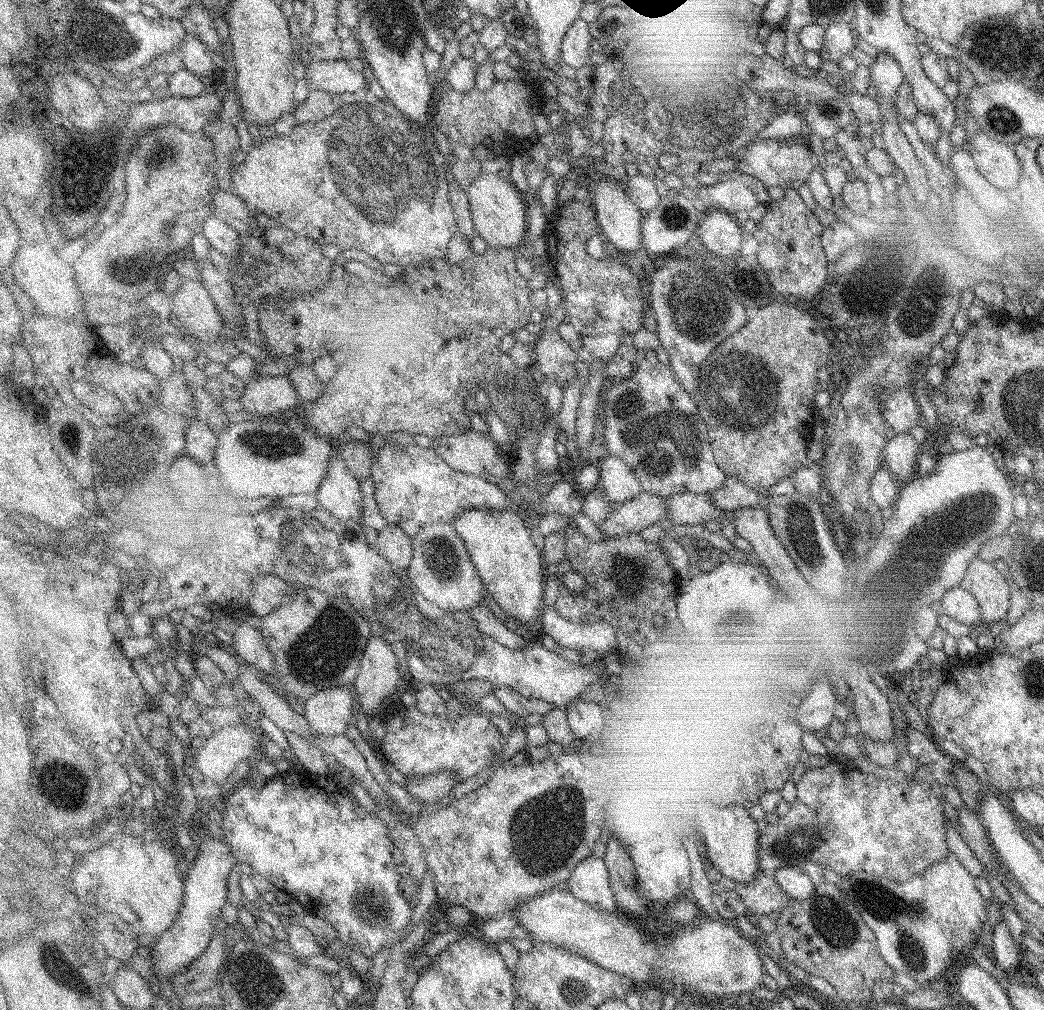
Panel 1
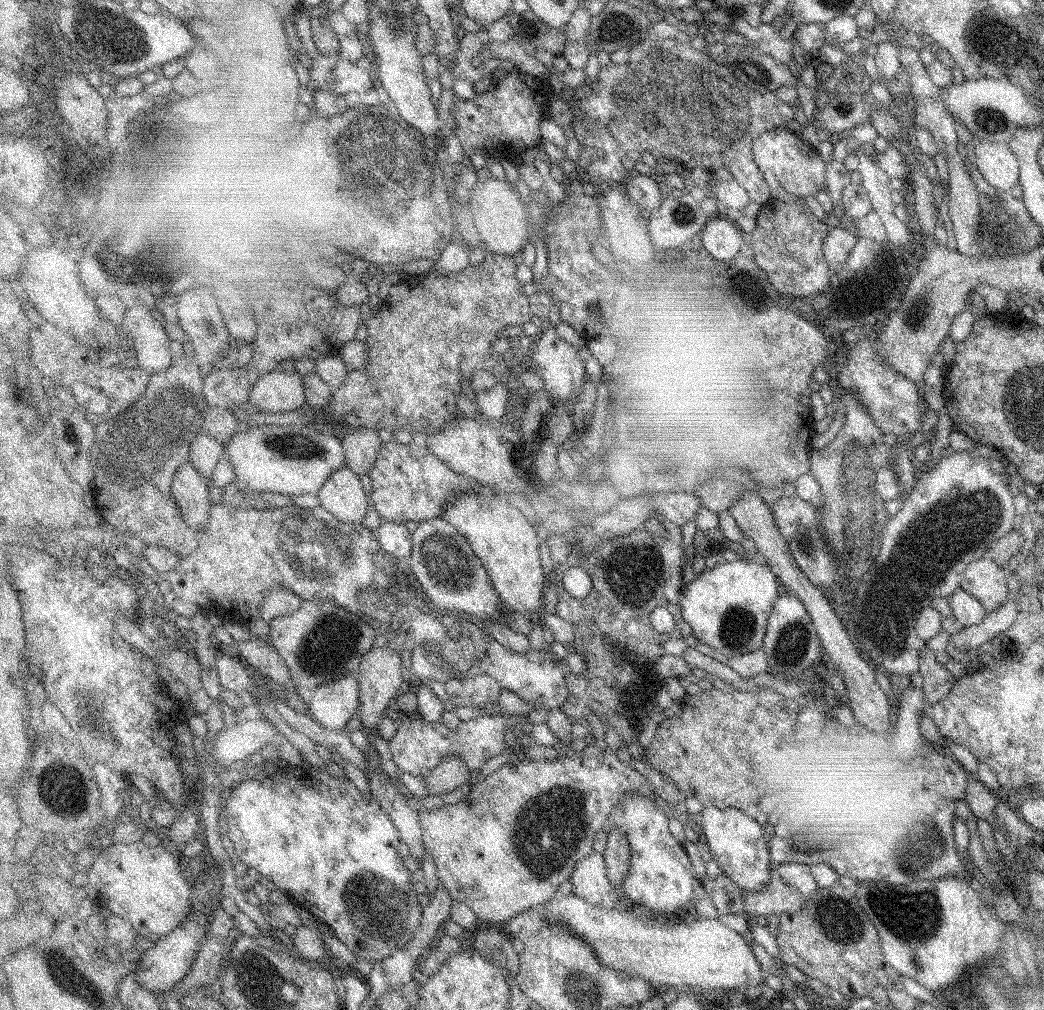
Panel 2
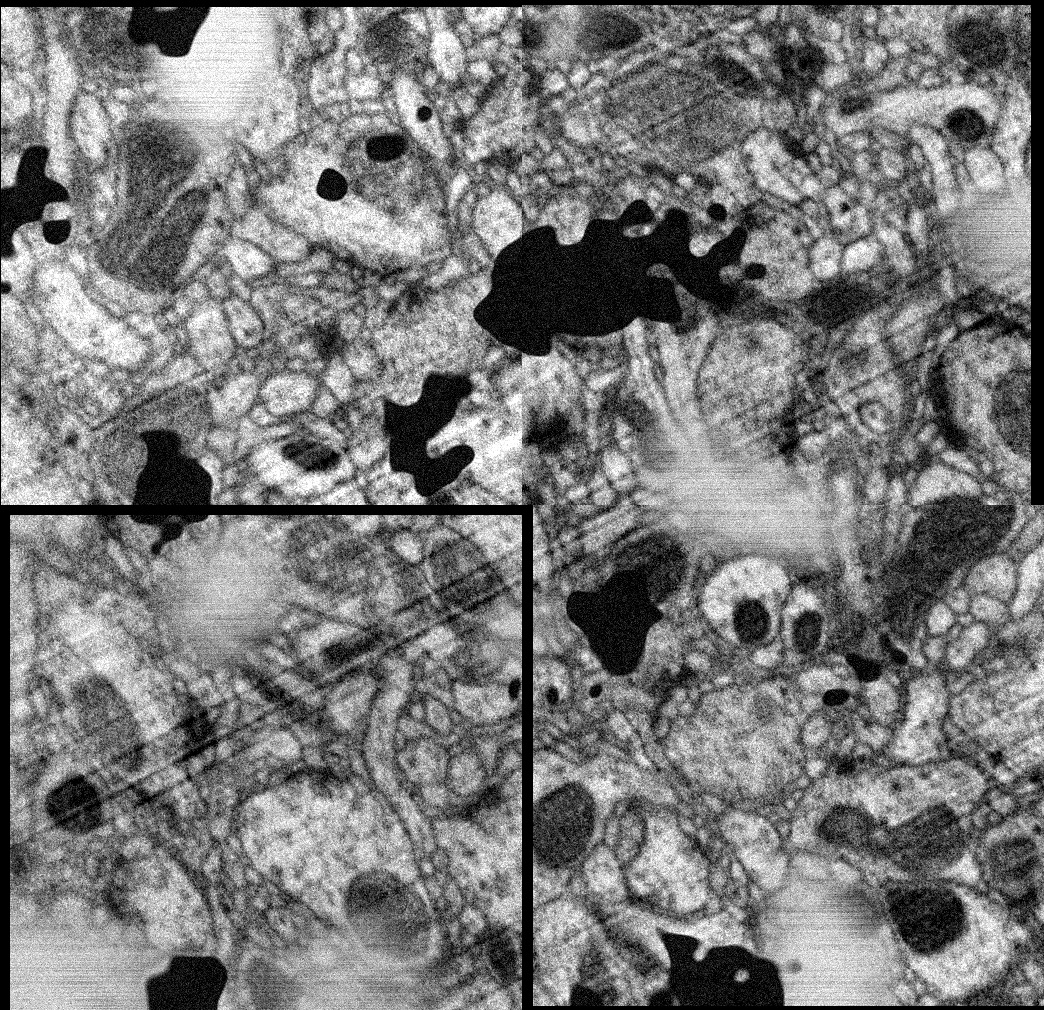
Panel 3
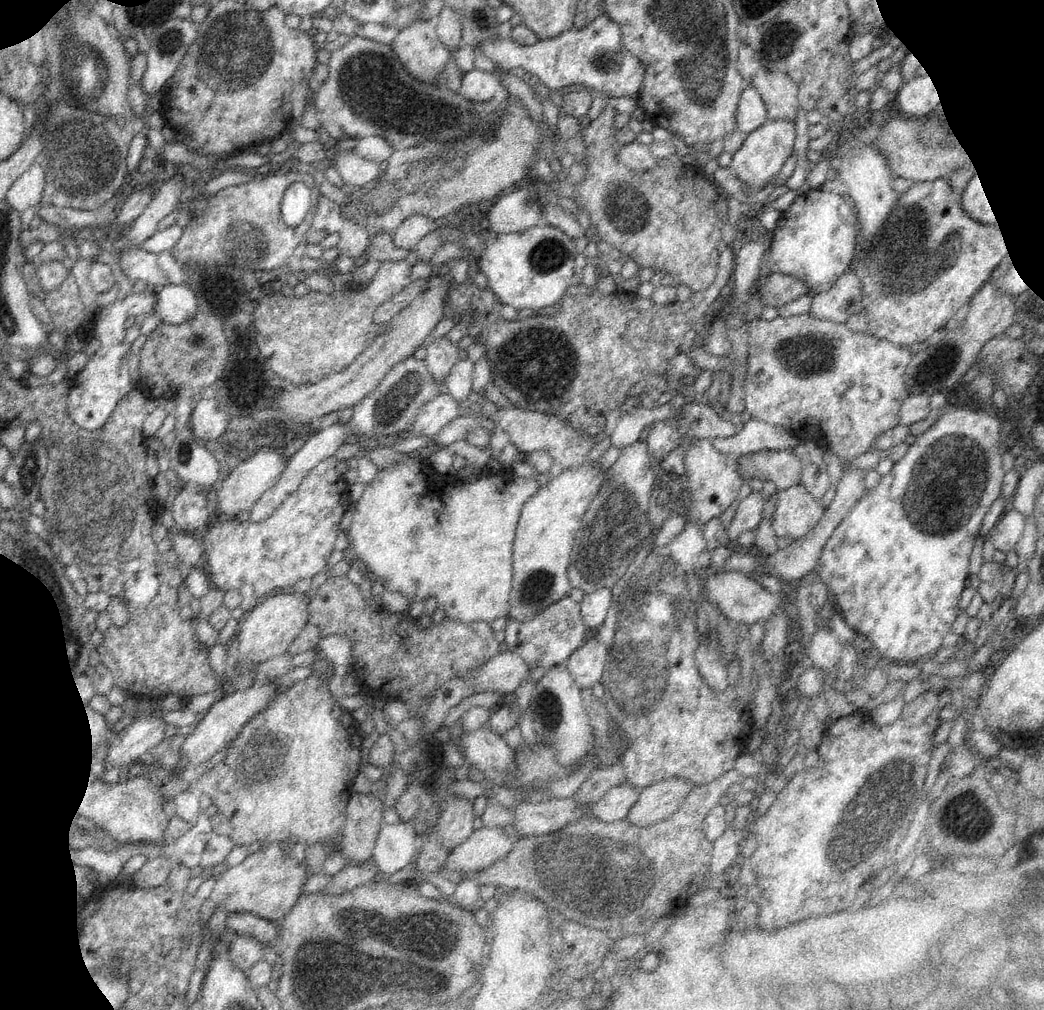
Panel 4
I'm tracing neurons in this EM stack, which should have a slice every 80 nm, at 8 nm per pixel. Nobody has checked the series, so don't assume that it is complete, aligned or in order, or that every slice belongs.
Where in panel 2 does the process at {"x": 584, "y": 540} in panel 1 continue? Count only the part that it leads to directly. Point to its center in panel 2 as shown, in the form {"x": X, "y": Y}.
{"x": 631, "y": 575}

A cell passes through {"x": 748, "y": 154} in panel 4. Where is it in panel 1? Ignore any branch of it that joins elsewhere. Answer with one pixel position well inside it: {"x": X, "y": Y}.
{"x": 733, "y": 839}

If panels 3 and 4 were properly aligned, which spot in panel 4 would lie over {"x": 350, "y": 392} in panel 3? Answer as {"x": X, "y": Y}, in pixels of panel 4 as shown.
{"x": 477, "y": 710}

